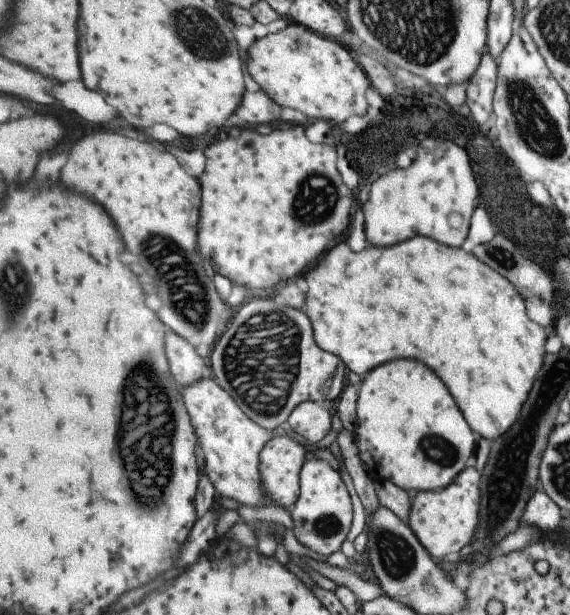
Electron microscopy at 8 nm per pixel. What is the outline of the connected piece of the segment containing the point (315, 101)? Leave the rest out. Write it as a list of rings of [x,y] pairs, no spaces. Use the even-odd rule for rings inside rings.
[[[293,23],[277,33],[268,33],[257,38],[248,49],[247,71],[261,89],[280,107],[290,107],[297,111],[305,111],[309,117],[329,119],[333,123],[343,123],[349,117],[367,113],[367,89],[369,79],[363,69],[357,65],[353,55],[341,47],[337,41],[314,32],[303,24]]]

